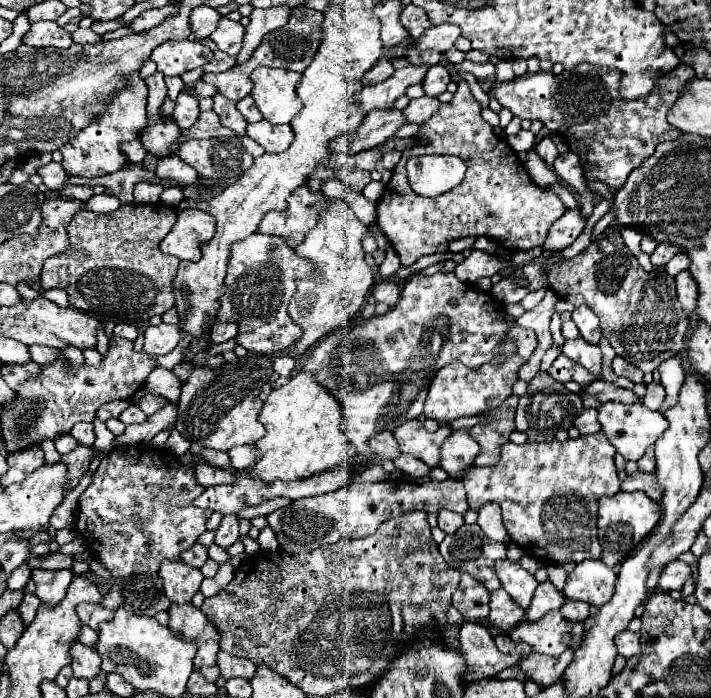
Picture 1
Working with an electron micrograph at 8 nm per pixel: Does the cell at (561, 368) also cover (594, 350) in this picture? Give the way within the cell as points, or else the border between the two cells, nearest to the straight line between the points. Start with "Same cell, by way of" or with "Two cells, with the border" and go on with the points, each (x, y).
Two cells, with the border (561, 354), (582, 365), (582, 367), (588, 369), (595, 376)

